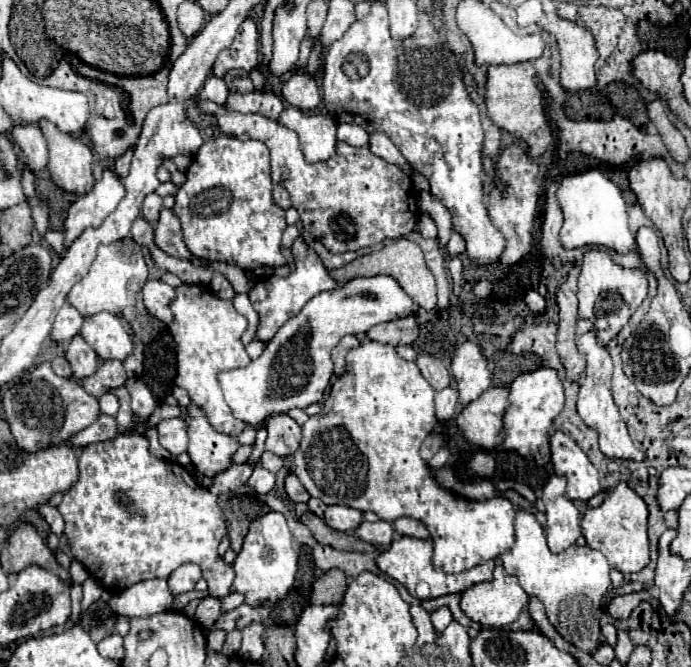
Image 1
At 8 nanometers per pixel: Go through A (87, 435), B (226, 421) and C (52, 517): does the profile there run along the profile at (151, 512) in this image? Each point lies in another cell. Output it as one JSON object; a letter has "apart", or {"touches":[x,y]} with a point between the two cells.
{"A":{"touches":[102,441]},"B":"apart","C":{"touches":[63,520]}}

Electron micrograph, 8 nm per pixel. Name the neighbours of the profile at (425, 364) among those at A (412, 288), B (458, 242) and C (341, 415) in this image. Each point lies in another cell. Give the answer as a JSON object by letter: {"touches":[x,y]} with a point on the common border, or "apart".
{"A":"apart","B":"apart","C":{"touches":[424,377]}}

